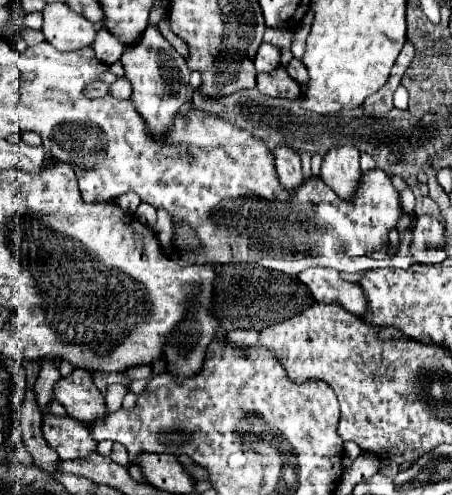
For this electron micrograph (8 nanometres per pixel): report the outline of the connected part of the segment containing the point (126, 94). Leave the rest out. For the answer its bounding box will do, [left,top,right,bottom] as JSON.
[109,78,131,98]

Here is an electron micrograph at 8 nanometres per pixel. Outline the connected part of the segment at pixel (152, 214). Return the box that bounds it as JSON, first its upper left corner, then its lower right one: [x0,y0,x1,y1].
[137,202,157,226]

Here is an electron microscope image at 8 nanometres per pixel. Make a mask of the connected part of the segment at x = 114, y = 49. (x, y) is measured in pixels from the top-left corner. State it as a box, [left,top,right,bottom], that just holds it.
[93,28,123,66]

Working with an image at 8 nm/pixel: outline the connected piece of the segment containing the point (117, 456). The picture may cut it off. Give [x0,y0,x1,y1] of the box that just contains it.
[111,444,129,466]

